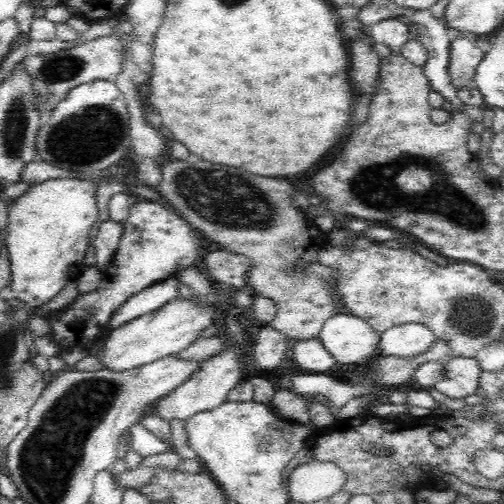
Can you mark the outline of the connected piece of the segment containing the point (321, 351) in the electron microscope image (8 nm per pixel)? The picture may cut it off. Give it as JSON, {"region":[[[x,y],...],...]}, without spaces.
{"region":[[[318,337],[306,341],[296,341],[291,344],[291,348],[294,362],[298,364],[300,370],[305,370],[305,372],[326,372],[334,364],[338,364],[332,355],[324,349]]]}

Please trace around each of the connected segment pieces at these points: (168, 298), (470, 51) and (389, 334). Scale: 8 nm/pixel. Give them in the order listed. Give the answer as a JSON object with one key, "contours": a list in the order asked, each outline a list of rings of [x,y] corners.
{"contours":[[[[170,276],[162,282],[152,284],[144,290],[133,294],[128,300],[120,305],[120,308],[113,312],[109,322],[109,328],[114,330],[128,324],[128,322],[140,318],[140,316],[150,315],[154,310],[160,310],[164,304],[176,300],[180,281],[175,276]]],[[[468,37],[457,38],[451,42],[448,73],[464,105],[485,108],[482,93],[475,83],[475,74],[485,57],[485,51],[485,44],[472,41]]],[[[402,324],[382,333],[378,356],[414,358],[414,356],[426,354],[436,339],[433,331],[424,324]]]]}

